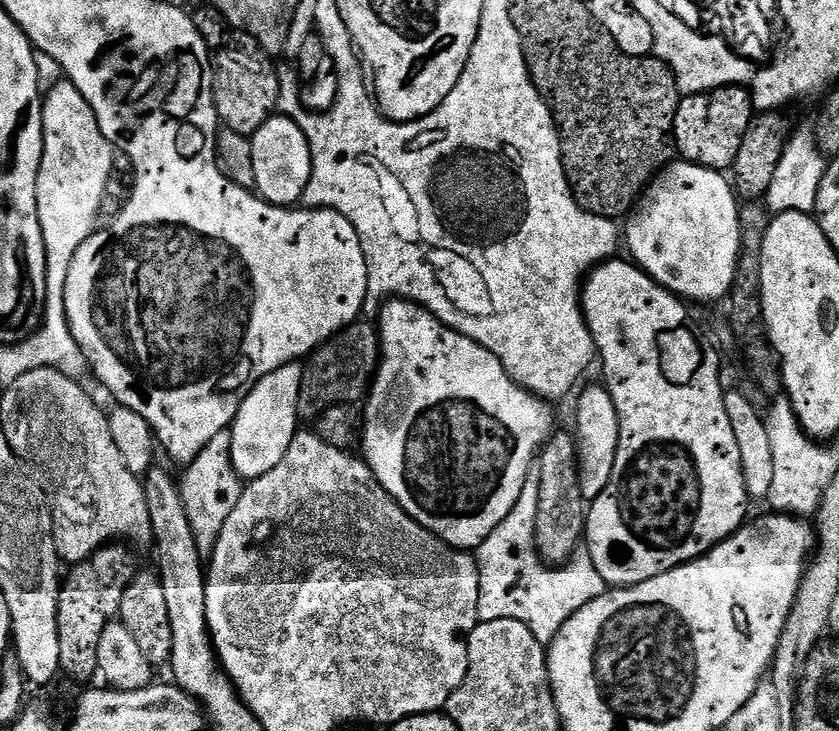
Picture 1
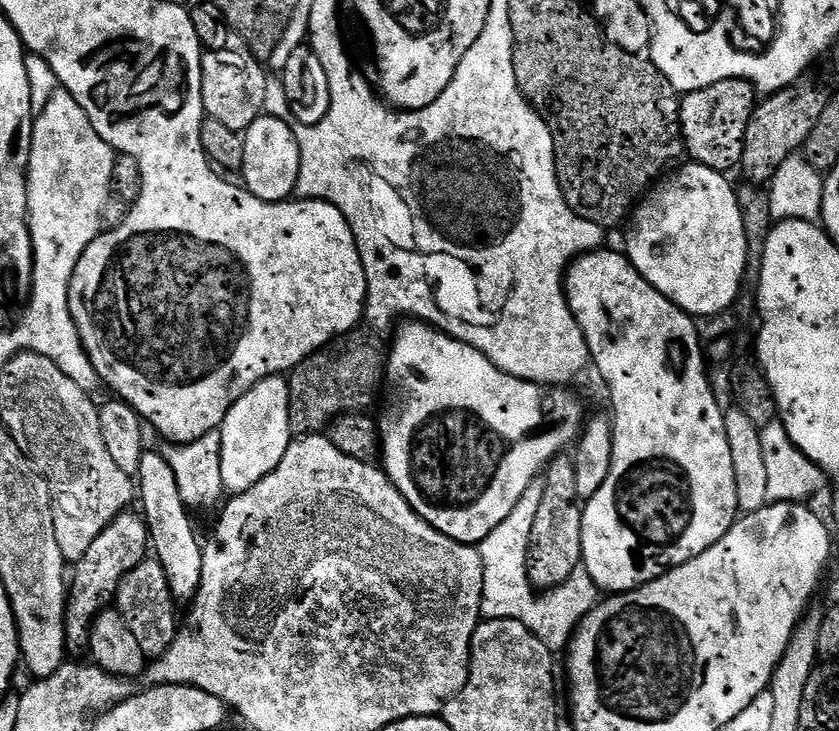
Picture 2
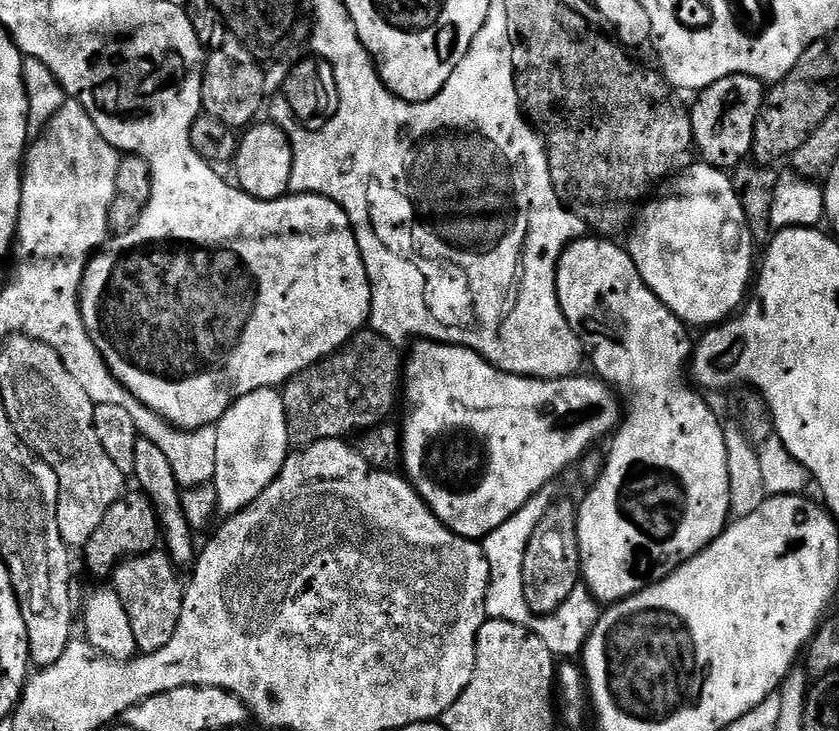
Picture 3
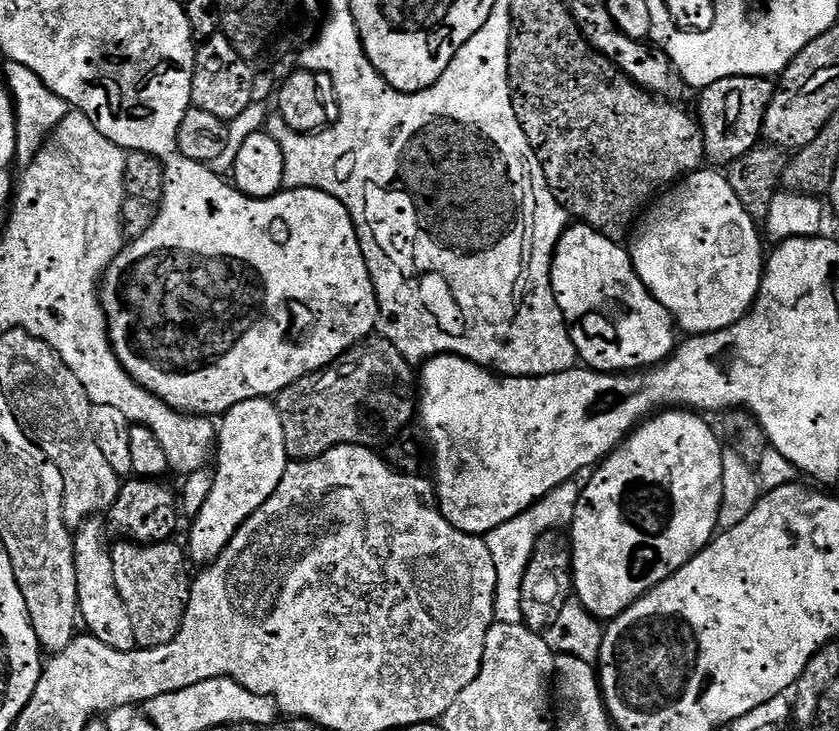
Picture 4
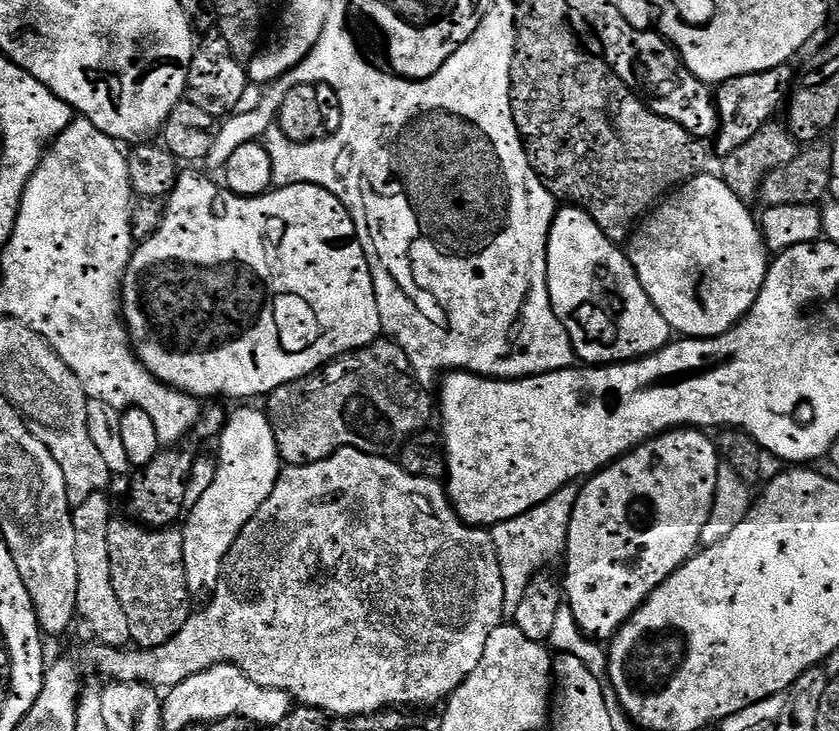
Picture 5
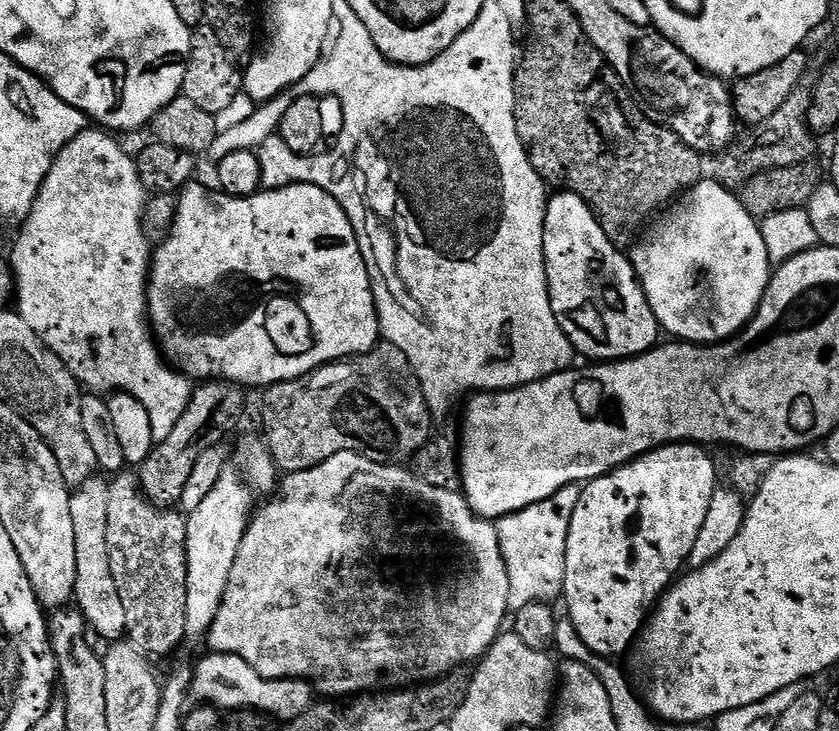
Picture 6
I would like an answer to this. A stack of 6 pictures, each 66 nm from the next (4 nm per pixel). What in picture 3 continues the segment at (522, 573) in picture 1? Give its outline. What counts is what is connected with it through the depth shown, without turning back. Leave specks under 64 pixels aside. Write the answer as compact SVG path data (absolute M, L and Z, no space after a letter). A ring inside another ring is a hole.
M555 483L547 484L534 498L530 498L530 502L526 502L526 506L522 506L522 510L518 510L505 524L498 526L498 530L484 537L484 553L490 562L486 617L490 620L523 624L535 636L542 638L542 642L546 642L553 657L576 658L583 653L594 626L600 620L601 605L588 593L587 588L581 586L572 591L570 598L566 598L566 602L558 606L558 610L548 616L536 616L526 602L522 586L522 562L526 558L526 546L534 535L534 526L542 522L542 514L546 514L546 510L550 510L550 506L555 503L559 495L556 487Z

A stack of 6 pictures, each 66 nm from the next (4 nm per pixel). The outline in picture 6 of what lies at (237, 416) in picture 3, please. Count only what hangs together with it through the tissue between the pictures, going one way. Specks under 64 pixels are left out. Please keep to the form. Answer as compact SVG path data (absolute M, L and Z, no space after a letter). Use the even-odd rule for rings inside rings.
M226 470L222 478L218 478L218 486L214 486L199 504L198 510L187 513L186 637L189 641L203 641L207 637L218 614L218 606L222 606L226 582L230 582L230 569L234 566L234 558L238 558L238 546L242 546L244 531L248 529L254 512L252 499L254 493L244 483L241 473Z

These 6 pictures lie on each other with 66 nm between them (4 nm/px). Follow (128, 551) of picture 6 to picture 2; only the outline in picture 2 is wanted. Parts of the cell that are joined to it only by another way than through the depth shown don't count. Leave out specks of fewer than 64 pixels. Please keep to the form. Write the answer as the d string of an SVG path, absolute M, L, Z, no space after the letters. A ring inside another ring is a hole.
M154 558L142 561L122 578L116 591L114 608L122 614L122 618L126 618L126 626L134 633L138 647L149 661L166 654L176 641L178 605L170 594L170 582L166 578L166 570L162 570L162 566Z

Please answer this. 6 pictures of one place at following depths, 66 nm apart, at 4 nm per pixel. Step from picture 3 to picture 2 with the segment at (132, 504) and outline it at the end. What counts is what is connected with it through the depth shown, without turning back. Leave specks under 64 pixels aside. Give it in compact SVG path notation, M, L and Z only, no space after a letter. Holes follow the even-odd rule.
M129 510L114 518L114 522L110 522L110 526L106 526L94 542L90 542L90 550L86 550L84 557L75 561L76 573L70 576L68 606L64 610L64 643L69 649L89 647L92 624L115 601L122 578L134 570L134 566L149 559L148 521L139 511L135 511Z

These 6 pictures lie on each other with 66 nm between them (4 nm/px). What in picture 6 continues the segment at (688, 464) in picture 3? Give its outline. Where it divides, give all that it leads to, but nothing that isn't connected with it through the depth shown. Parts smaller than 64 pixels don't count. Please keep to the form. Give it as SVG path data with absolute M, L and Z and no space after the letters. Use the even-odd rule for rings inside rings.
M560 190L549 199L544 265L552 309L579 355L589 356L592 362L619 362L657 347L662 329L636 279L631 259L606 238L596 215L578 194ZM667 444L661 448L647 452L629 464L622 464L613 472L607 472L597 480L587 481L583 485L580 497L578 498L577 509L570 521L569 537L566 538L566 562L564 563L564 594L563 603L568 603L568 616L572 619L571 631L591 650L596 658L616 658L619 652L624 652L637 643L642 631L642 625L647 621L654 605L660 597L668 591L670 585L677 579L678 573L685 567L690 550L698 539L698 530L702 530L702 522L706 522L706 510L710 510L710 498L714 498L714 490L718 486L716 467L709 455L701 445L698 444Z

